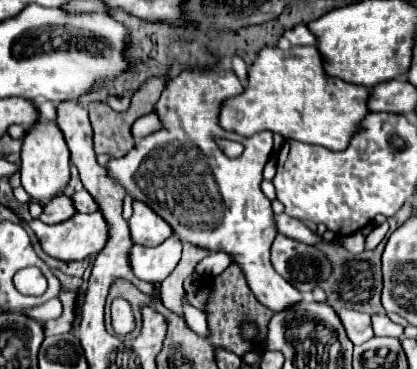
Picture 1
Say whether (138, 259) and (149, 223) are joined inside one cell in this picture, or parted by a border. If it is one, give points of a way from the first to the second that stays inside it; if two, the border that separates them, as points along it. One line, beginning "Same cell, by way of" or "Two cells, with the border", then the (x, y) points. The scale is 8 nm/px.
Two cells, with the border (134, 244), (150, 247), (160, 245), (161, 243), (163, 243), (163, 241), (169, 239), (169, 237), (175, 236)

